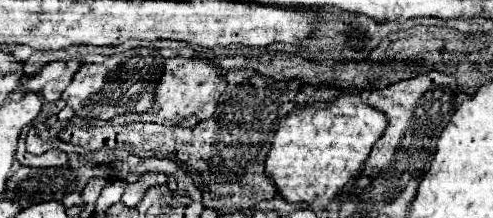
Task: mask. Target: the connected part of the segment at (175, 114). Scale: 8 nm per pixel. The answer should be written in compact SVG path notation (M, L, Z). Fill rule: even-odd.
M175 55L171 59L163 61L163 73L161 79L153 91L153 107L143 111L143 113L125 113L117 115L113 121L123 121L123 123L159 123L159 125L179 125L179 127L195 127L203 119L209 119L215 113L217 99L225 91L227 83L225 79L217 73L219 69L213 67L207 59L195 59L195 57L181 57Z

